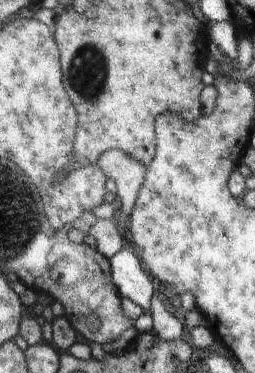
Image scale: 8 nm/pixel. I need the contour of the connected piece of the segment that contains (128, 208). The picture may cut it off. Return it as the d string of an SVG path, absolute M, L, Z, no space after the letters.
M107 149L97 164L106 178L115 182L122 202L122 216L129 217L146 175L145 167L121 149Z

